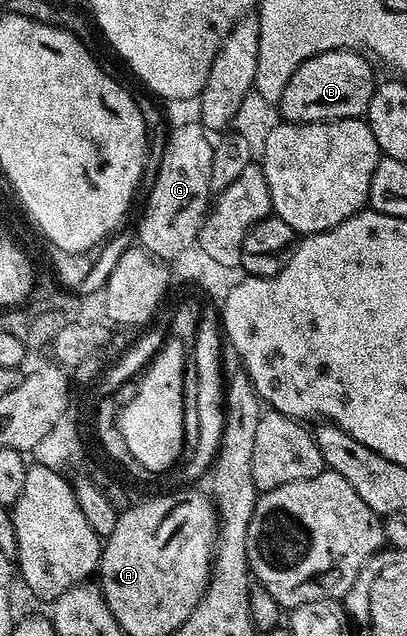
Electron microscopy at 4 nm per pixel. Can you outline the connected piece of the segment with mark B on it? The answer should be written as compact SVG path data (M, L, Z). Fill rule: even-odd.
M333 48L308 58L298 67L296 74L288 78L284 94L276 101L281 119L291 124L315 124L365 117L376 87L374 68L369 62L361 51L348 48Z

